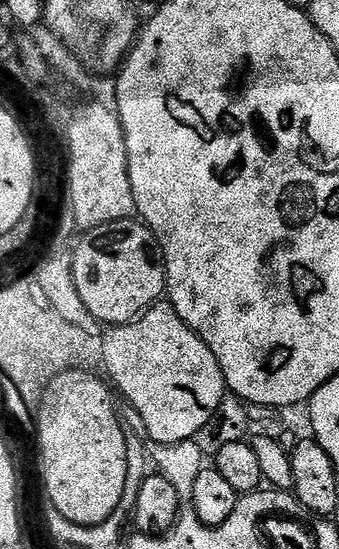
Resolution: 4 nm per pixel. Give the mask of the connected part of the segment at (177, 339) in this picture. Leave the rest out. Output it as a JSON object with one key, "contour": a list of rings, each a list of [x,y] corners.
{"contour":[[[157,302],[143,316],[107,331],[103,333],[104,370],[127,407],[140,415],[147,439],[154,444],[195,440],[226,395],[224,375],[206,342],[167,302]]]}

